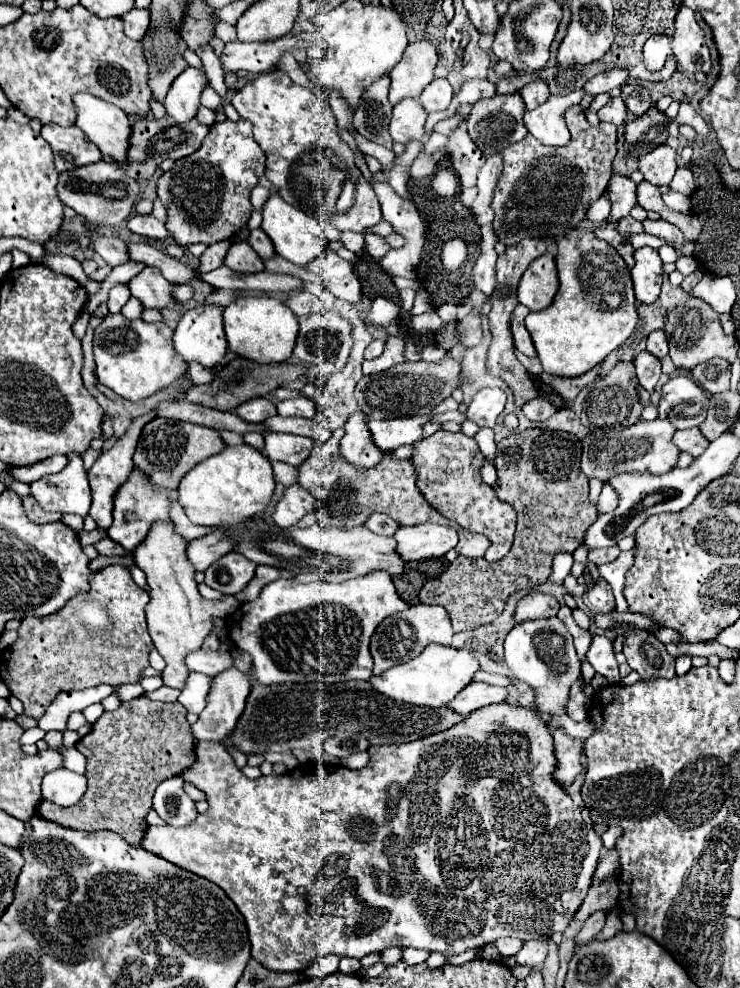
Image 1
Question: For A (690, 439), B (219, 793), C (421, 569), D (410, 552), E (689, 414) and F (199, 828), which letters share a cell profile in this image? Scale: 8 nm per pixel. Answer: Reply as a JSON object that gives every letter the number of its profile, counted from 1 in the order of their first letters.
{"A":1,"B":2,"C":3,"D":4,"E":5,"F":2}

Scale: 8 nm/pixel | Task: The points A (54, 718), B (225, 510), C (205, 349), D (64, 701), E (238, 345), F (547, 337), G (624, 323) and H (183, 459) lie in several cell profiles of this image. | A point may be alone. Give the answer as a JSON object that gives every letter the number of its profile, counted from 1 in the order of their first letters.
{"A":1,"B":2,"C":3,"D":1,"E":4,"F":5,"G":5,"H":6}

